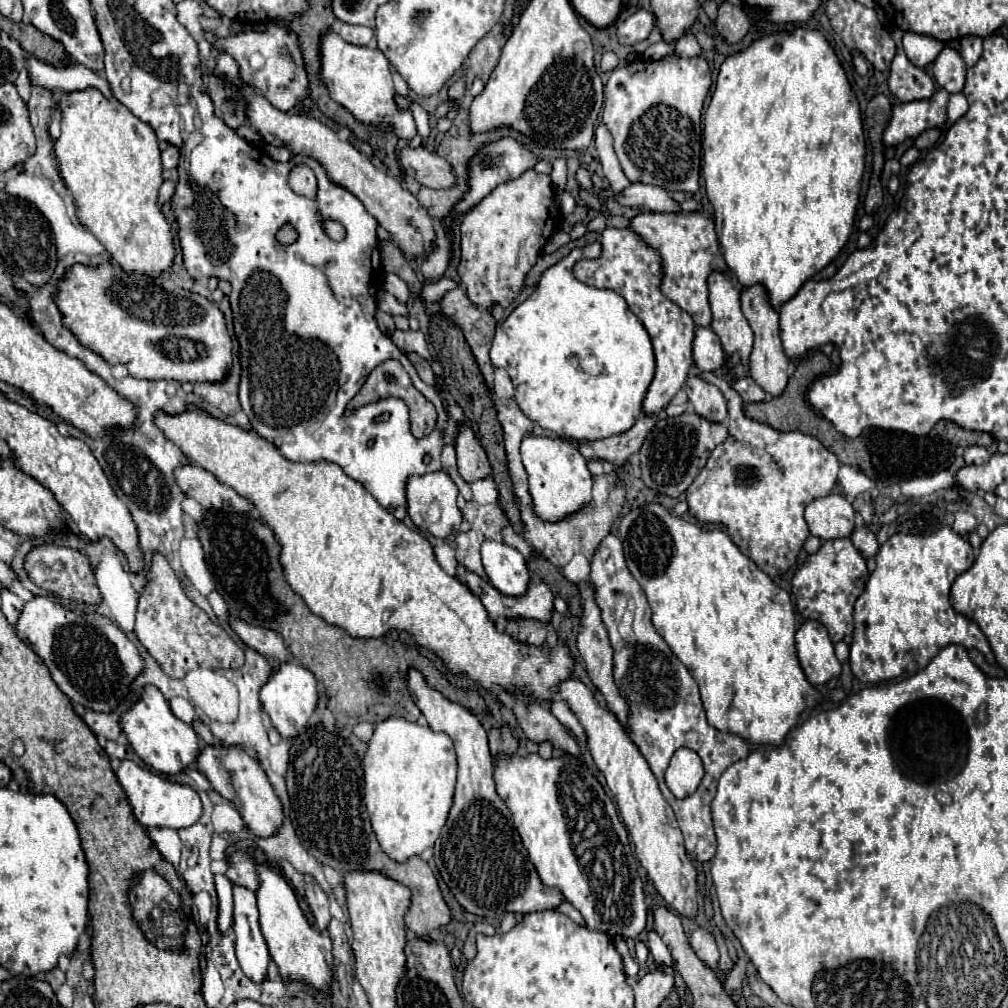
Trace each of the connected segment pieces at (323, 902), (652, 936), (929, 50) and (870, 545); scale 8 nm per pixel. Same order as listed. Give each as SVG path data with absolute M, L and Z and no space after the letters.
M303 877L303 879L305 879L305 887L307 887L307 903L315 915L315 927L319 931L325 931L329 927L329 921L331 921L329 899L311 877Z
M655 931L649 933L649 953L653 955L653 959L659 967L673 967L671 953L669 953L669 949L665 947L665 943L661 941L661 937Z
M905 33L903 35L903 49L905 49L907 59L915 67L925 67L927 63L937 59L937 55L943 49L943 43L933 39L933 37L925 37L925 35L917 35L917 33Z
M867 525L855 527L853 533L851 533L851 541L853 541L853 545L855 545L867 559L873 557L873 555L877 553L877 549L879 549L877 539L875 539L873 531L871 531Z

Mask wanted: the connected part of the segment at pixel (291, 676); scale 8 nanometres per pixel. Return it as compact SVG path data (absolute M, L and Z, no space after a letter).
M293 661L281 663L279 669L269 677L269 681L261 689L263 709L271 717L275 729L285 739L293 739L293 737L305 733L305 729L309 725L309 719L317 709L317 699L319 699L319 693L317 693L315 675L309 669L305 669L301 665L295 665Z

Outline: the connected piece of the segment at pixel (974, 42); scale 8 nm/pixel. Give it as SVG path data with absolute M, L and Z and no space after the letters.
M979 37L961 39L961 57L969 67L973 67L977 63L977 59L981 57L981 51L983 51L983 45L981 45Z

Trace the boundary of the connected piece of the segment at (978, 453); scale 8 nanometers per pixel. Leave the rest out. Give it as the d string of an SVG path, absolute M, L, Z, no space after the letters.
M967 447L963 453L963 459L967 465L981 465L985 461L989 461L991 453L985 447Z

